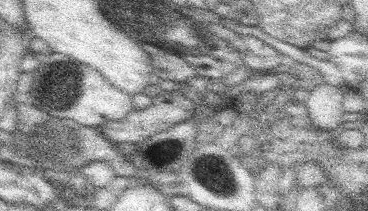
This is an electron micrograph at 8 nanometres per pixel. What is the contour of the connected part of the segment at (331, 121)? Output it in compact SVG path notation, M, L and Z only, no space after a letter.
M321 81L310 93L303 95L311 125L319 131L335 131L343 124L344 92L339 86L334 87Z

